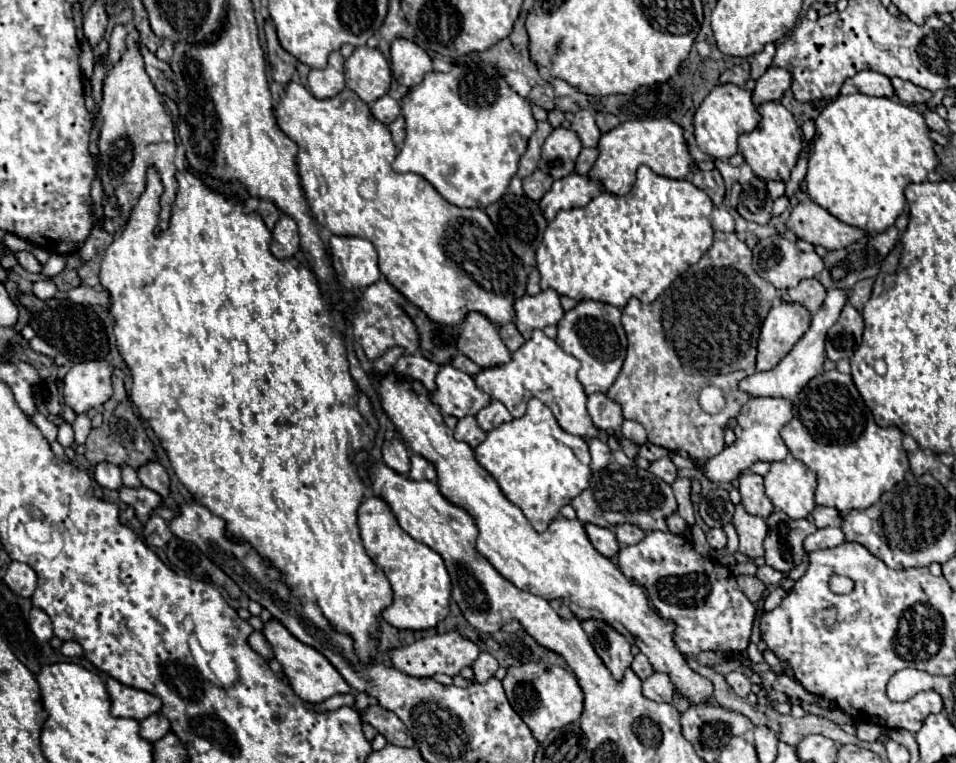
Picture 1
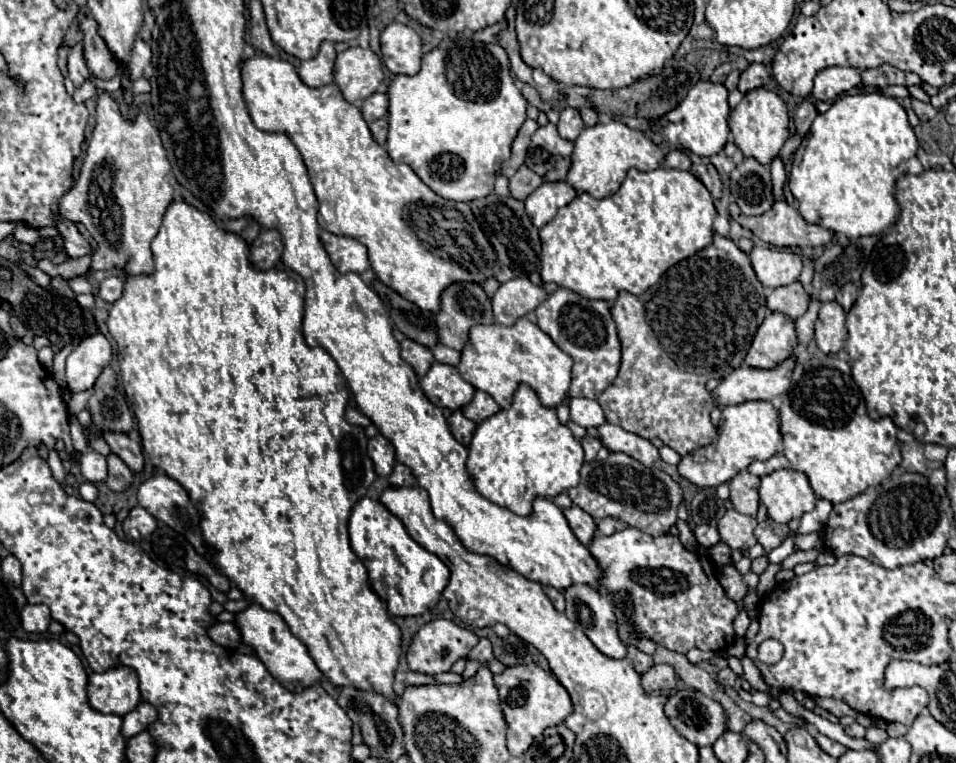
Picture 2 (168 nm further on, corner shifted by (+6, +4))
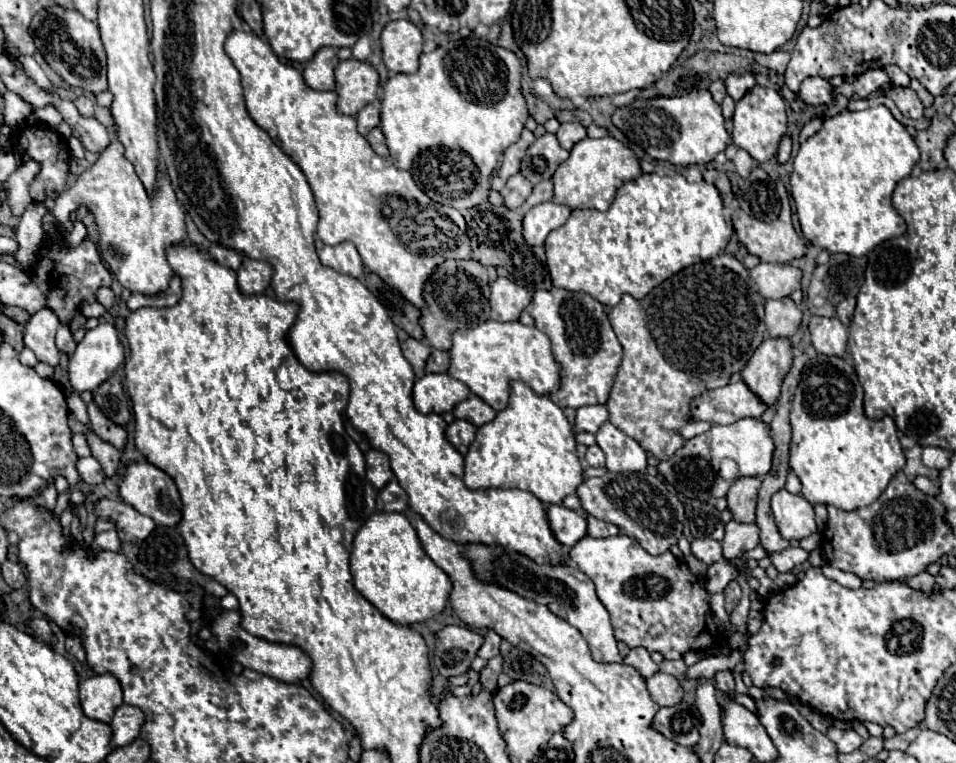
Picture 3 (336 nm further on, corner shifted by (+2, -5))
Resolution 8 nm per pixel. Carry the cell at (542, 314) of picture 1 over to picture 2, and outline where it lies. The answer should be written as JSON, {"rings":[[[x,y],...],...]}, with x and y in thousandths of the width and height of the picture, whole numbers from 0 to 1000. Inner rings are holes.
{"rings":[[[538,364],[527,370],[515,393],[517,419],[527,427],[538,427],[542,417],[559,409],[571,393],[571,388],[573,383],[567,375],[556,372],[552,364]]]}

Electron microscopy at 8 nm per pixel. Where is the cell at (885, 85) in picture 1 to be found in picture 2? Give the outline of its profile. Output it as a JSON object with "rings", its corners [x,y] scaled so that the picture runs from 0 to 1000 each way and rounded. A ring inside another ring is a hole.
{"rings":[[[864,89],[851,102],[851,118],[849,128],[860,134],[872,134],[877,126],[891,121],[895,113],[902,110],[902,94],[893,89]]]}

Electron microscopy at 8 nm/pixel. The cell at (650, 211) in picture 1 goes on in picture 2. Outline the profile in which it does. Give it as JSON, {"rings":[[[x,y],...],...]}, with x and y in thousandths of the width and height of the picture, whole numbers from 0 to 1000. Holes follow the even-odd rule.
{"rings":[[[665,220],[657,223],[655,236],[649,249],[636,260],[621,260],[617,254],[603,257],[594,270],[584,275],[579,288],[565,299],[567,315],[567,370],[579,370],[617,393],[642,396],[649,380],[659,385],[674,385],[688,364],[711,341],[726,336],[730,328],[745,317],[745,288],[749,273],[738,244],[726,233],[722,225],[707,220],[686,220],[680,225],[669,225]]]}

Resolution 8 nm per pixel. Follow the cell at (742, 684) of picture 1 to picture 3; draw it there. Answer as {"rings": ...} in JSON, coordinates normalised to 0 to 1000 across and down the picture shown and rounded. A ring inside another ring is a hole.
{"rings":[[[751,879],[747,890],[749,890],[749,903],[757,908],[768,908],[768,887],[764,879]]]}

